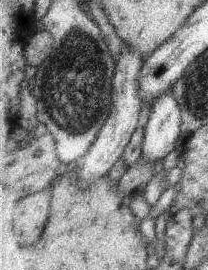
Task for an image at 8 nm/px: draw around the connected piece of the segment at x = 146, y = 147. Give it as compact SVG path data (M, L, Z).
M173 91L160 96L150 111L144 127L141 157L154 162L175 151L174 143L183 130L183 111Z

